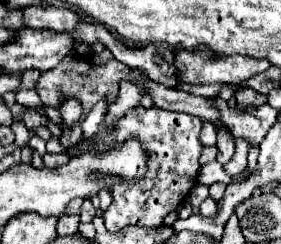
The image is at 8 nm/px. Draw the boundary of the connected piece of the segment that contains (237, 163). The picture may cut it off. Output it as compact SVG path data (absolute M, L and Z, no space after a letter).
M237 139L237 147L235 147L235 155L231 157L231 161L227 165L223 165L223 171L231 177L239 175L245 167L247 167L247 153L249 153L249 147L243 139Z

